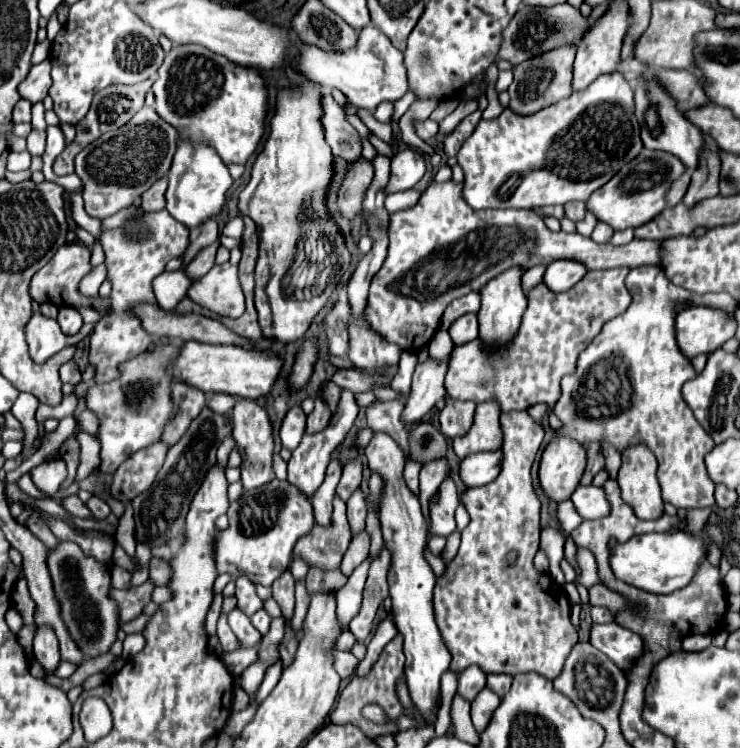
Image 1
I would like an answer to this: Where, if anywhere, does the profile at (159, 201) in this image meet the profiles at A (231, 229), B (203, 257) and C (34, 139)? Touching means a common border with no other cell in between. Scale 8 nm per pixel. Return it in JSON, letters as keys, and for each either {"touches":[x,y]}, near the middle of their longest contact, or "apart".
{"A":"apart","B":"apart","C":"apart"}

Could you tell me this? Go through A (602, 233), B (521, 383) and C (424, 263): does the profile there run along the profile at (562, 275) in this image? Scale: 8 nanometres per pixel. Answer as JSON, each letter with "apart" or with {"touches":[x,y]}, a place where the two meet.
{"A":"apart","B":{"touches":[566,289]},"C":{"touches":[571,259]}}

